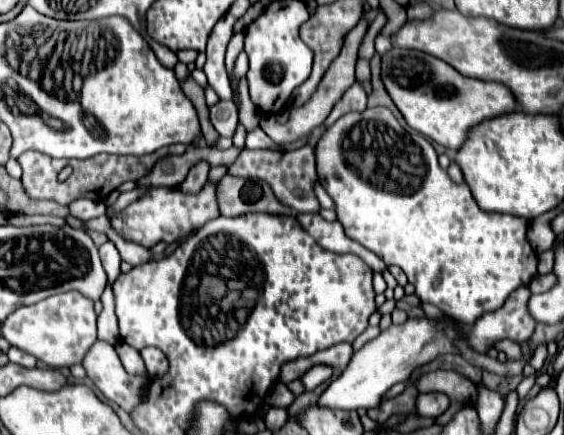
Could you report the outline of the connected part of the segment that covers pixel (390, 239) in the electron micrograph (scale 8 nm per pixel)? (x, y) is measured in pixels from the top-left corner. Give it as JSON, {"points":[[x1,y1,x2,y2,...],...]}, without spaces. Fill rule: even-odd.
{"points":[[376,106,340,116,322,134,314,150,316,170,336,204,338,222,344,226,344,232,384,262,400,266,408,282,416,286,416,296,422,302,430,302,448,316,472,324,484,312,502,308,510,292,522,284,530,284,536,276,536,252,526,238,528,220,480,210,470,188,464,182,454,184,438,166,432,144,418,132,402,128,388,108]]}

